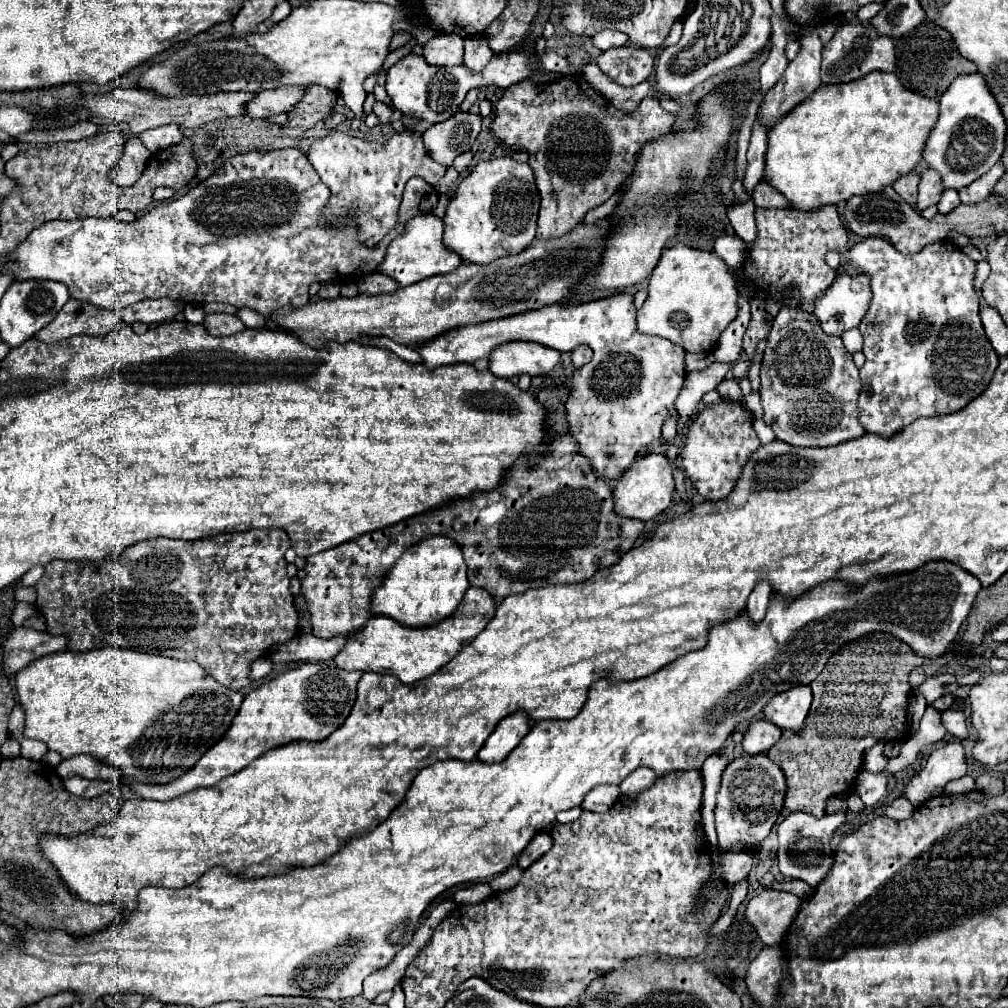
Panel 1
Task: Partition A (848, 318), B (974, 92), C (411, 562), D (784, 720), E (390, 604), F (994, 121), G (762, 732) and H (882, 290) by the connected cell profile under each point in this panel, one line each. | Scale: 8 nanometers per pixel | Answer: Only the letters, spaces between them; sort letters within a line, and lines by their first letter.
A
B F
C E
D
G
H

